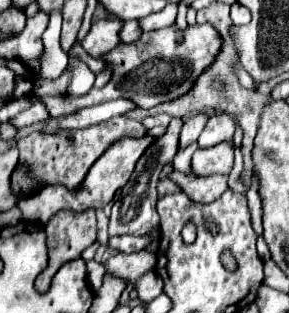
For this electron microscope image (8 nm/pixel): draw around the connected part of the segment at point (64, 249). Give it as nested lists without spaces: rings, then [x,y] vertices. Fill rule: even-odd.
[[[87,210],[83,214],[63,212],[55,214],[51,222],[45,226],[47,230],[47,250],[49,250],[49,264],[39,274],[35,286],[39,292],[45,292],[49,286],[51,276],[59,270],[61,264],[75,260],[81,252],[95,242],[95,210]]]

